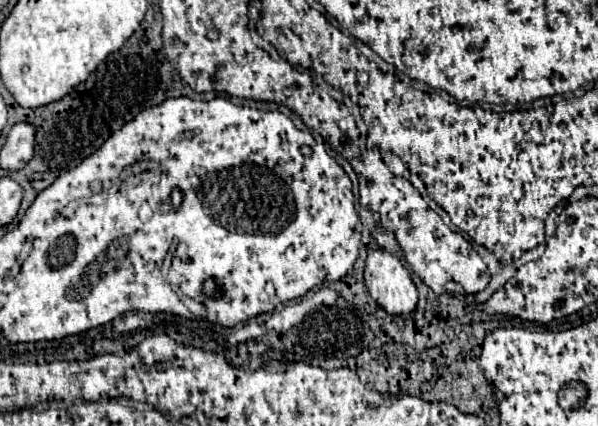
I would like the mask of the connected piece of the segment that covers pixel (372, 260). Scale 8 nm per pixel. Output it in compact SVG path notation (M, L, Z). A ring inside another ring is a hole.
M372 249L364 269L366 289L372 299L390 315L412 313L418 303L418 291L402 261L384 249Z

